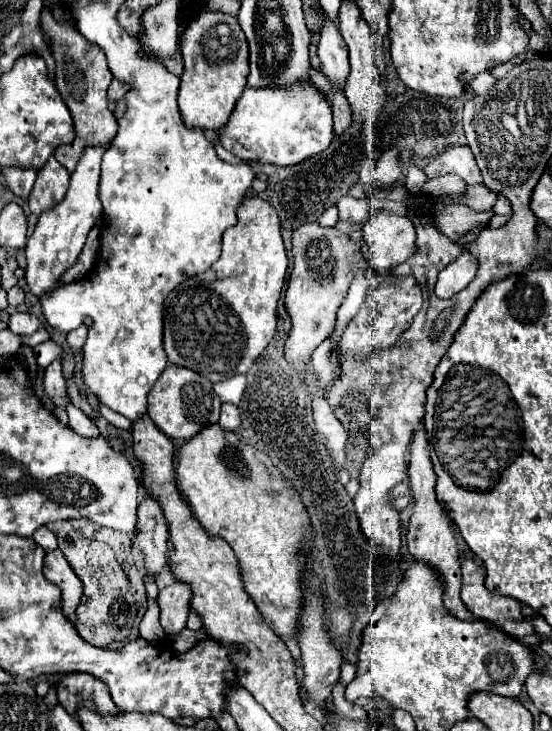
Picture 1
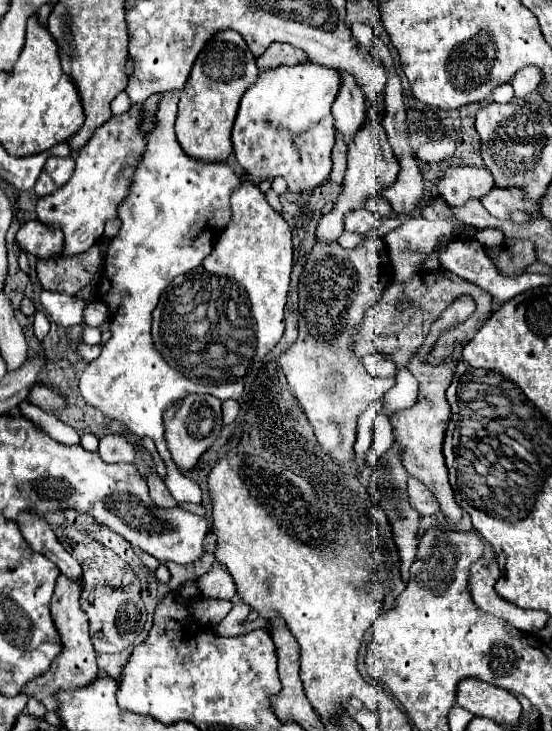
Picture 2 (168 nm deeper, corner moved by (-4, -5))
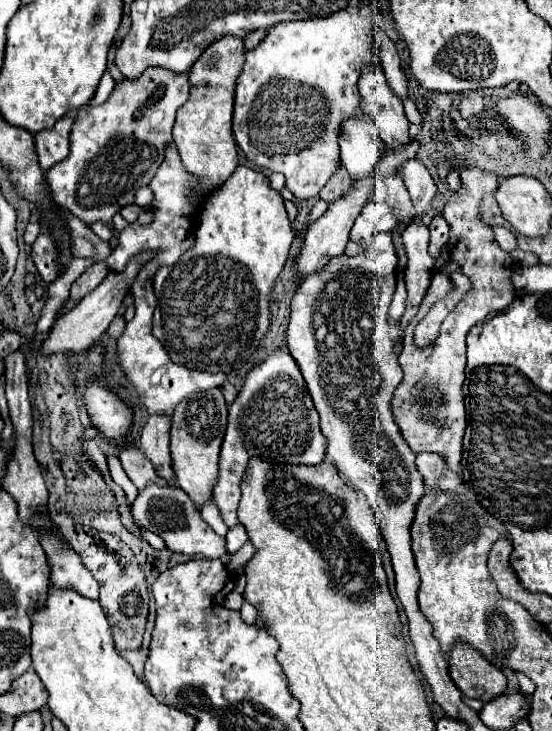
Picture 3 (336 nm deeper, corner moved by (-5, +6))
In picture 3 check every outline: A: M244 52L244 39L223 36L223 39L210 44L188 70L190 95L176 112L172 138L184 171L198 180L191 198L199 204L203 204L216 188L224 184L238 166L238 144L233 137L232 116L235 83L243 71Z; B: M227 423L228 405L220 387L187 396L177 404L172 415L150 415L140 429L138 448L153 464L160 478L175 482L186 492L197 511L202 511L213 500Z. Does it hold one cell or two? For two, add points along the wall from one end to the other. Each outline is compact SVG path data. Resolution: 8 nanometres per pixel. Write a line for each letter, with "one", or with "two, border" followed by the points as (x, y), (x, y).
A: one
B: two, border (172, 415), (169, 431), (169, 451), (174, 481)

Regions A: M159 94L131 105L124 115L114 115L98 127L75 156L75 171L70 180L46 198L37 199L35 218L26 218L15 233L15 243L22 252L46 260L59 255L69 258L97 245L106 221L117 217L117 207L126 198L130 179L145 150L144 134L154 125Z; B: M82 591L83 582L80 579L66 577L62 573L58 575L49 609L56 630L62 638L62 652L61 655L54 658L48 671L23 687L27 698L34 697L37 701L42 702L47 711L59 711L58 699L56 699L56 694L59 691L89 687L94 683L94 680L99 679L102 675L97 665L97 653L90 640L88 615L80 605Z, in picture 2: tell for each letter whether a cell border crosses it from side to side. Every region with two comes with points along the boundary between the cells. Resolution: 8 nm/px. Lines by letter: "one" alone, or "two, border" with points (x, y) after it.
A: two, border (34, 218), (47, 227), (58, 229), (62, 233), (63, 242), (58, 254)
B: one

